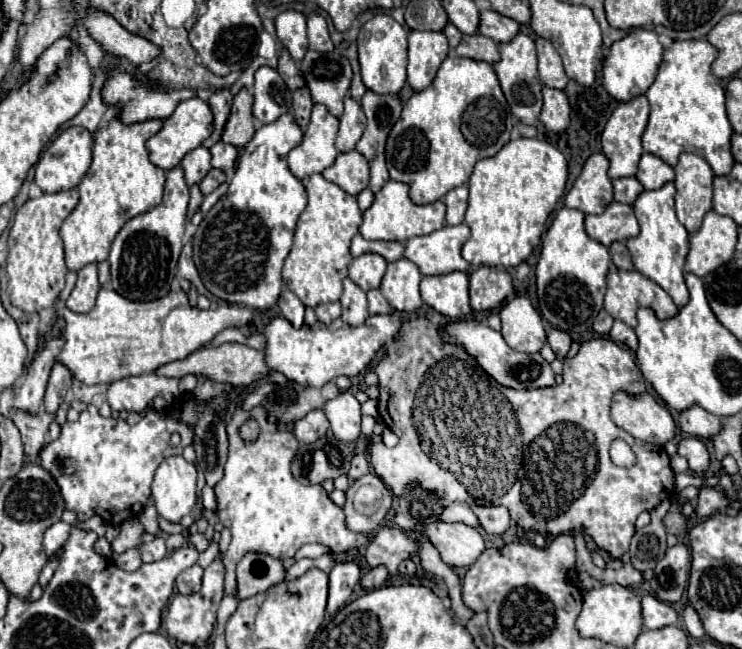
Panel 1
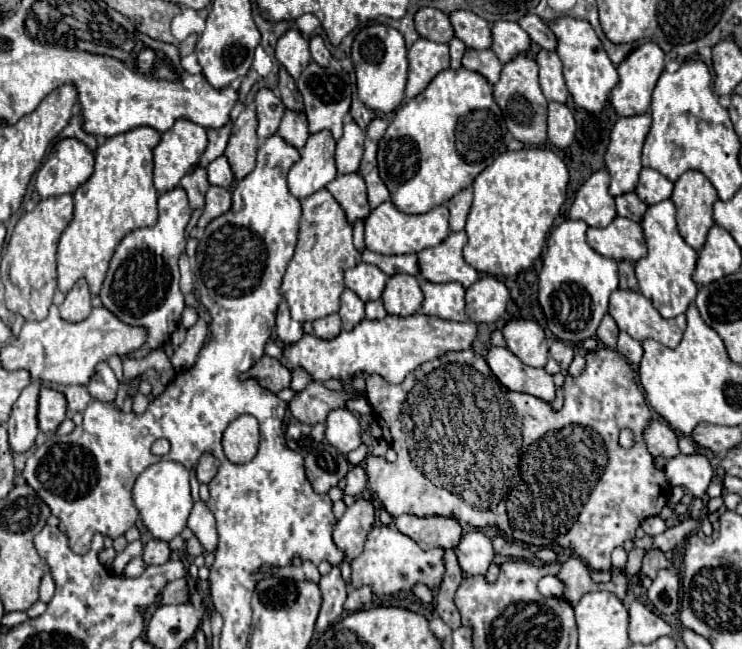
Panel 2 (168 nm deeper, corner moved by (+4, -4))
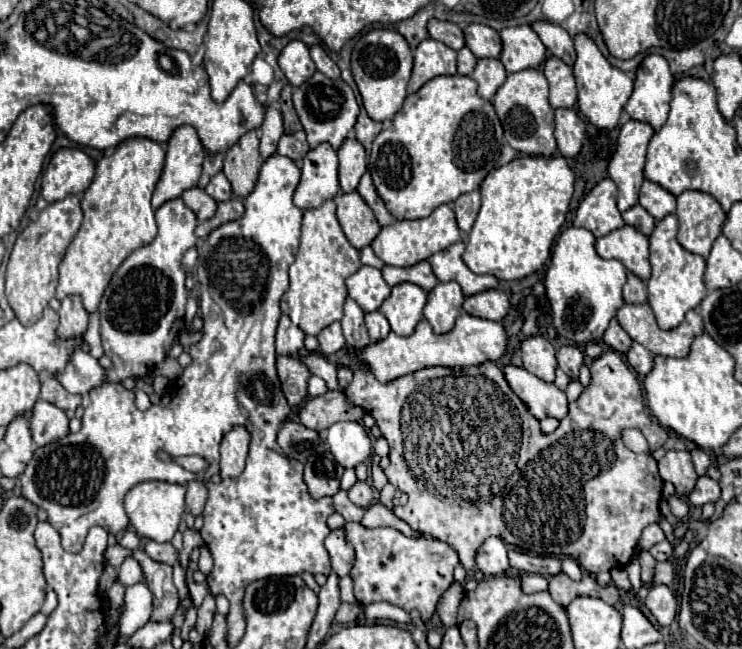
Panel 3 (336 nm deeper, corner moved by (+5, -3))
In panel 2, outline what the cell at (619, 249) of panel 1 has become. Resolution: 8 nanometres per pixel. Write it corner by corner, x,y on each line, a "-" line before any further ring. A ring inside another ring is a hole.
621,261
619,263
619,287
621,289
629,289
629,291
639,291
637,277
635,277
635,269
627,261

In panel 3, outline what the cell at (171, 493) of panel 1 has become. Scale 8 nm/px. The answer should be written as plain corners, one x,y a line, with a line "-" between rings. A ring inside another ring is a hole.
146,480
136,484
124,498
124,508
130,518
130,524
142,538
150,538
156,542
170,542
178,530
182,514
186,510
186,486
170,484
162,480

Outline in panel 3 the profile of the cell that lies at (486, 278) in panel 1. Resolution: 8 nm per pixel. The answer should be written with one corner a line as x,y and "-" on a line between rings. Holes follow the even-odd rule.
500,288
482,290
478,294
466,296
464,300
464,312
486,320
502,320
508,314
508,308
510,308
510,300
506,292

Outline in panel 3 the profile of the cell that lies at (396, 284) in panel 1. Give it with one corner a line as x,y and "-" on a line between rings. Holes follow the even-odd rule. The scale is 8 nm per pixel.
402,282
392,288
390,296
380,306
380,312
386,316
390,328
396,334
408,336
422,320
422,308
426,306
426,298
426,290
422,290
418,284

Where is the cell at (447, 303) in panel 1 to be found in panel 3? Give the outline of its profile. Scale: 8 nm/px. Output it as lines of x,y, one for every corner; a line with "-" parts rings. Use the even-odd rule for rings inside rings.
438,282
428,292
428,302
424,306
424,318
432,324
436,334
450,332
456,318
462,314
464,294
458,282

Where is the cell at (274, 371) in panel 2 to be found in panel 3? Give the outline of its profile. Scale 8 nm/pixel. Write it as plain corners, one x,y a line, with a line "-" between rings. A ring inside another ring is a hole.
278,356
276,358
276,372
278,372
280,388
282,388
288,404
290,406
302,404
308,398
308,392
306,392
306,384
310,378
308,368
292,356

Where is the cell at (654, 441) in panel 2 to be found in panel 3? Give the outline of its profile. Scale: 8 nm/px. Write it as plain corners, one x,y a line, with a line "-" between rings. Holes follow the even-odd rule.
668,450
662,460
658,460
662,480
668,480
676,486
676,494
684,496
694,488
698,474
692,466
692,456
688,450

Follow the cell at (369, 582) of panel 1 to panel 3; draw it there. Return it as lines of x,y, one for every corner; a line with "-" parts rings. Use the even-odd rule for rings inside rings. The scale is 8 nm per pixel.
342,602
338,612
336,612
336,622
340,624
348,624
348,622
354,622
358,618
358,614
362,612
360,604
348,604
348,602

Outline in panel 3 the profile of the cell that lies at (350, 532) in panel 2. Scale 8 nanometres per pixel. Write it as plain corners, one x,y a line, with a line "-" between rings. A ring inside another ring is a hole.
344,528
332,530
328,534
328,538
324,540
324,546
330,552
330,560
332,560
334,574
338,574
340,578
346,576
350,572
352,564
354,564
354,548
346,540
346,530

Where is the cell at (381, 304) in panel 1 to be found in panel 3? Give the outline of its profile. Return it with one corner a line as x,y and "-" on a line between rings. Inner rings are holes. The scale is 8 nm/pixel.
380,310
366,312
364,320
366,320
370,340
382,340
382,336
386,336
390,332
390,324
388,324
388,320
384,318
384,314

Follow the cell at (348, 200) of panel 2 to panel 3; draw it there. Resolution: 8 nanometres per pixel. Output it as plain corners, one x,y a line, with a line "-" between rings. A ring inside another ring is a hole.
356,190
338,192
334,196
334,202
336,202
338,222
346,238
350,240
350,244
358,250
370,244
370,240
374,240
374,236
378,234
380,224
374,218
374,212
370,210
370,206
362,200
362,196

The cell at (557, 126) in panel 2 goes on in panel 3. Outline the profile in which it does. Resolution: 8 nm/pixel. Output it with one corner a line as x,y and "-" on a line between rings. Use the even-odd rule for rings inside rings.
558,108
556,112
556,128
554,136
558,142
558,152
562,156
576,156
584,142
584,120
578,116
576,110
570,108

